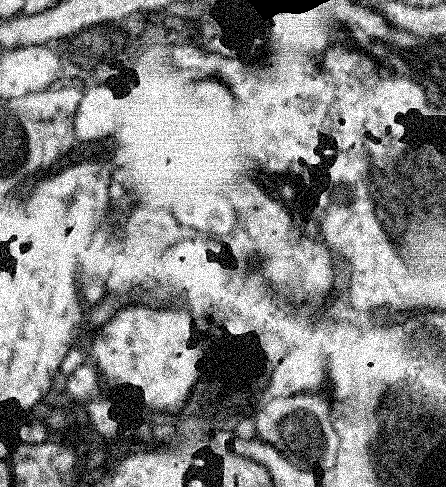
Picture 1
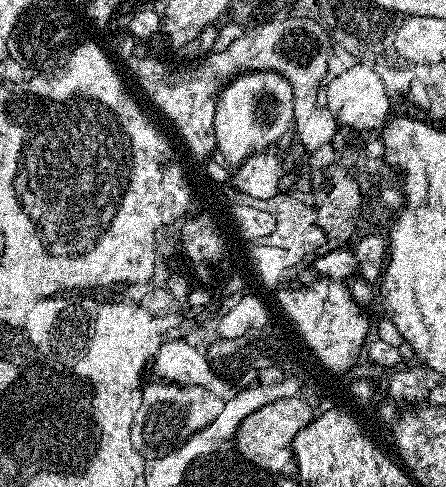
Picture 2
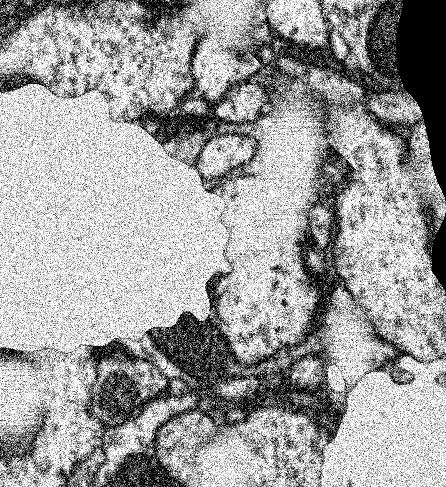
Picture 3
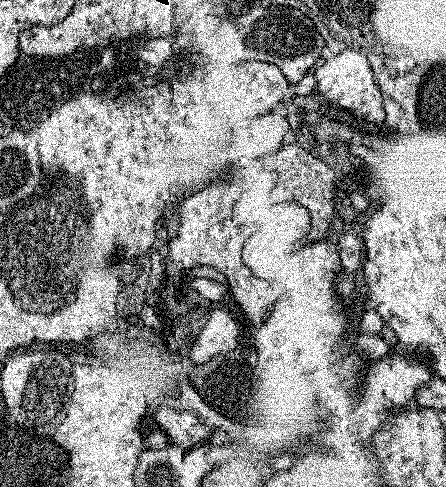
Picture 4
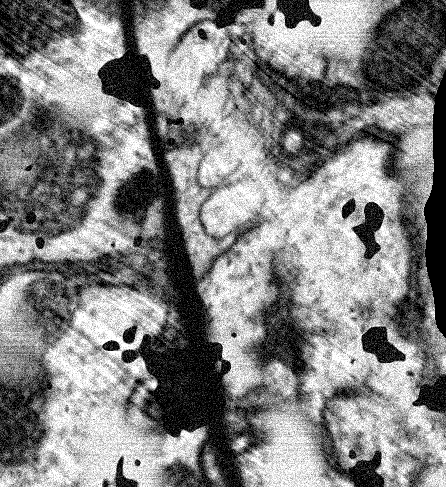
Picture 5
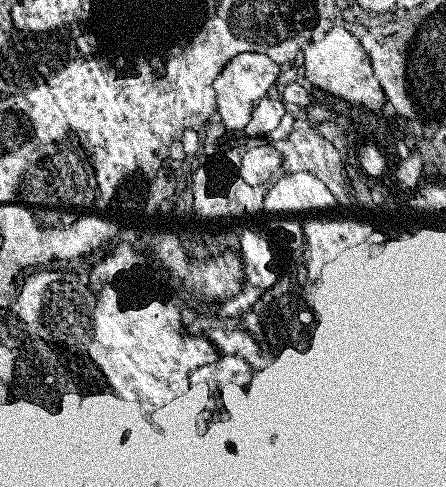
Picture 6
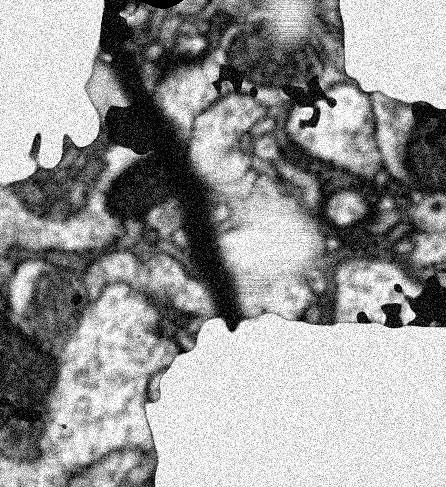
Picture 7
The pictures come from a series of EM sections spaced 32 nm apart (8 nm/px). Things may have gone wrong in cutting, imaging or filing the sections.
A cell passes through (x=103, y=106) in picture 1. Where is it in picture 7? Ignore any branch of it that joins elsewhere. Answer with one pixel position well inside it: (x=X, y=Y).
(x=333, y=125)

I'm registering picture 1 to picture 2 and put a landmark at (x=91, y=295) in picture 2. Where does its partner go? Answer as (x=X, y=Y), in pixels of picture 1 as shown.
(x=409, y=313)

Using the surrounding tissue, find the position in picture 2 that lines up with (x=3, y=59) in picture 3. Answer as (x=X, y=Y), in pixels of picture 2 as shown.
(x=59, y=86)

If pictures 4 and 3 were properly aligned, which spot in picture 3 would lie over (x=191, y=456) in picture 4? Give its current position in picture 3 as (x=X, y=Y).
(x=149, y=406)

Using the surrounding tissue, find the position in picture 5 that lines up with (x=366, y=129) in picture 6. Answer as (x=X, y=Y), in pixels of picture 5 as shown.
(x=297, y=107)

